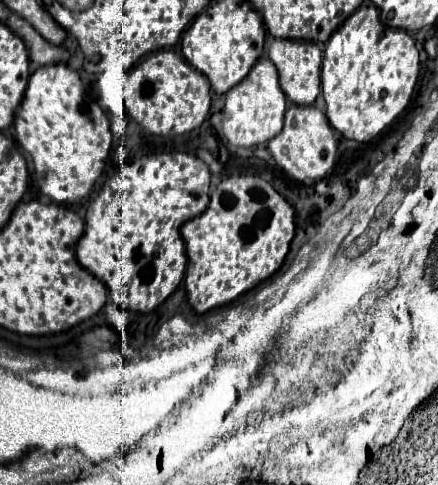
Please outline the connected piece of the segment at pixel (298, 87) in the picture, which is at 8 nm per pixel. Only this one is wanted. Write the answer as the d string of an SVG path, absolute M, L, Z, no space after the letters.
M274 39L268 49L268 57L278 69L280 87L292 103L310 105L320 95L320 65L322 65L322 51L312 41L296 41L296 39Z

